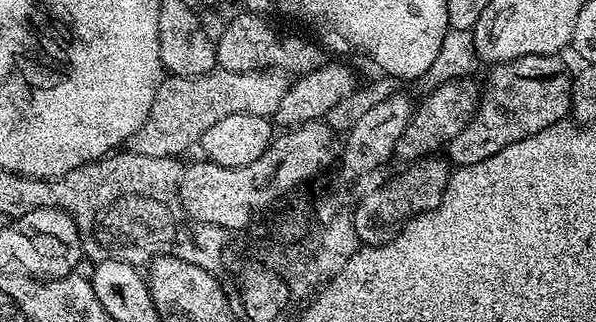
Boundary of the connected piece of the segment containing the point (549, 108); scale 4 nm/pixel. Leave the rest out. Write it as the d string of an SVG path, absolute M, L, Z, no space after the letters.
M552 56L520 57L517 61L492 66L488 71L490 73L485 81L485 90L479 93L477 112L469 125L463 127L463 131L459 131L459 135L455 135L455 139L448 143L447 157L454 166L483 163L483 159L491 159L491 155L511 147L511 143L519 143L547 127L562 124L570 116L573 77L569 73L561 73L560 63Z

